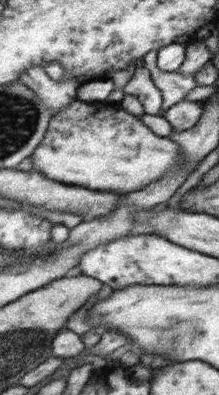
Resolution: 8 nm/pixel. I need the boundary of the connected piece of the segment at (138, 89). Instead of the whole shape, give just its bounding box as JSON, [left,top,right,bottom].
[124,65,164,115]

